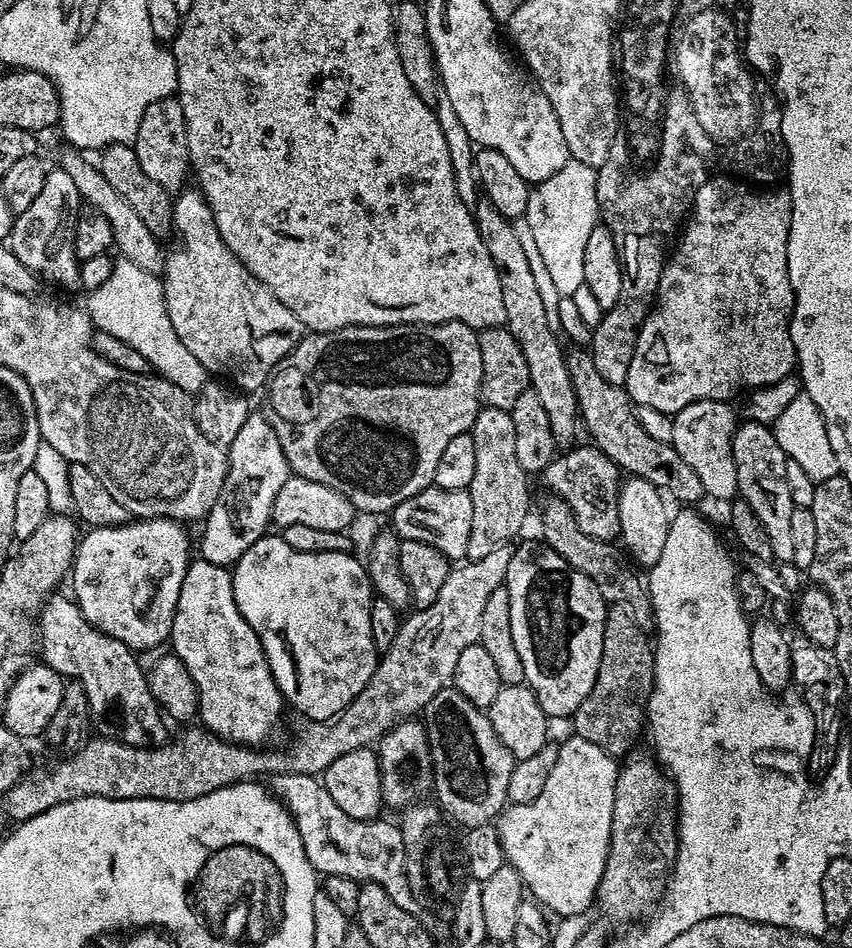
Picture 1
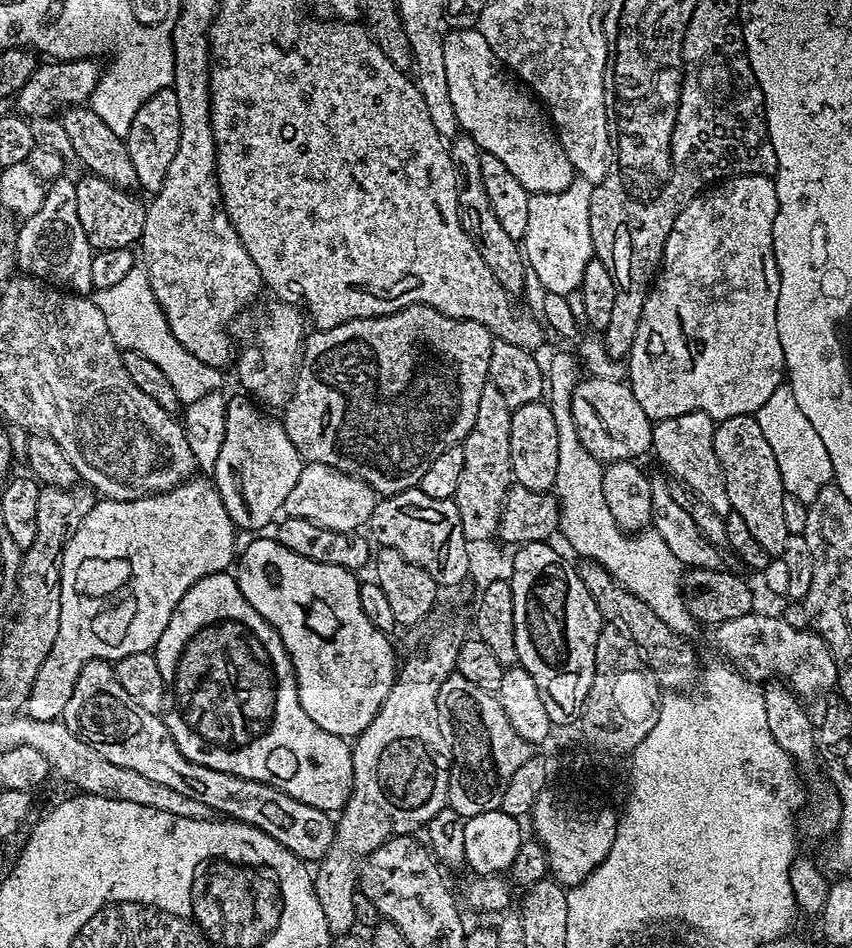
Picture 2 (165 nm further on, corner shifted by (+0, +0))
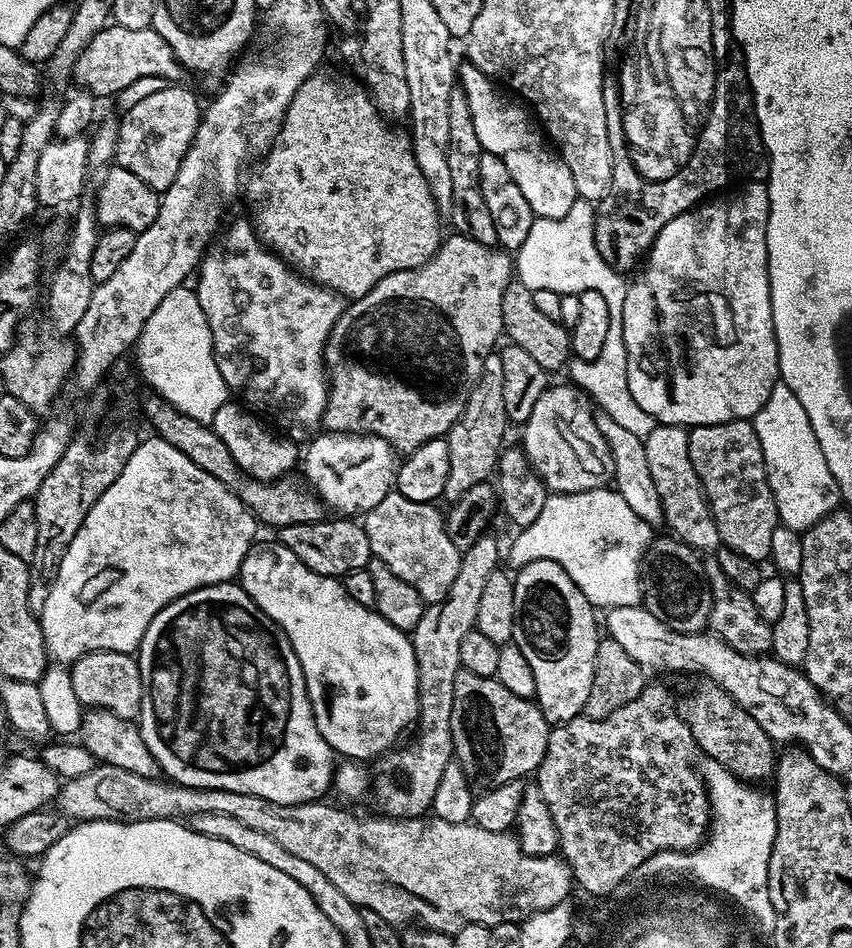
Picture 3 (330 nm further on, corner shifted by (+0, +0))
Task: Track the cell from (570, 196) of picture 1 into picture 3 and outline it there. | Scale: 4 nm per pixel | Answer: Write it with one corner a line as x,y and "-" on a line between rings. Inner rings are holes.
577,199
569,213
558,219
537,217
531,224
529,236
514,256
514,272
533,292
552,290
560,295
580,295
586,290
596,290
606,298
609,307
610,329
606,334
605,348
626,348
622,337
622,311
628,289
627,279
613,270
598,253
594,238
596,225
595,205
588,200

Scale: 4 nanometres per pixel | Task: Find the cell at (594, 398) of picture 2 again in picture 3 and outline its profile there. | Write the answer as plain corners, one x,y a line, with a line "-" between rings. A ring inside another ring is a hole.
553,383
548,387
542,398
538,398
530,418
522,425
522,432
526,458
548,487
549,493
585,492
603,488
613,479
612,455
596,425
593,405
580,388
571,383
-
564,448
568,452
577,448
584,456
564,456

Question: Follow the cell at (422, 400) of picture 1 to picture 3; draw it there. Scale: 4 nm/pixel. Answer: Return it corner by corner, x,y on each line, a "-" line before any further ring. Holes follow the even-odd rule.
452,234
449,240
447,237
441,243
440,249
421,268
407,268
398,270
389,276
383,276
366,295
353,299
338,318
334,330
330,330
330,338
324,347
324,363
328,378
328,405
324,411
323,427
328,432
350,432
377,436
400,454
413,452
418,446
431,440
447,437
454,422
458,422
458,418
464,413
470,394
482,374
482,366
486,362
486,358
493,355
494,349
501,343
502,337
505,335
502,298
506,294
506,286
511,284
513,279
514,260
505,249
476,242
469,236

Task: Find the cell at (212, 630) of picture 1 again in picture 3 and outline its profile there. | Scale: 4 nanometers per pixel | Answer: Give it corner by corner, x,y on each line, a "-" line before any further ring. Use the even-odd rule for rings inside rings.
239,583
207,584
206,587
187,592
182,598
167,604
150,622
142,638
138,649
138,663
144,687
138,727
142,734
142,742
146,742
150,754
154,754
158,762
161,773
169,781
184,784
188,788
217,788
238,794
258,794
258,798
270,798
270,802
286,806
311,804
323,801
327,797
324,795
333,787
338,760
316,725
302,666
286,634
245,594

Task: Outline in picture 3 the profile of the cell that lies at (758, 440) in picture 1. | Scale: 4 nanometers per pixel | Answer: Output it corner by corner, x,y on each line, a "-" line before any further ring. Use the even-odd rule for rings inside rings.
731,420
721,424
703,424
689,431
688,441
690,462
694,462
694,474
698,474
704,497
708,499
712,517
718,526
721,545
751,560
767,561
770,557
770,537
778,526
778,517
774,494
766,478
766,466
755,423
752,420

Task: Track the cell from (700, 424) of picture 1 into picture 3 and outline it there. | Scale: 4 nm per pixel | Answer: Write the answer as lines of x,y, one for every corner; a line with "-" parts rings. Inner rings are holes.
657,424
644,438
646,463
650,465
650,478
654,478
654,490
658,490
662,502
667,531
683,544
695,548
697,553
712,554
721,547
720,535
698,474
694,474
694,462
690,462
688,433
689,429
679,424

